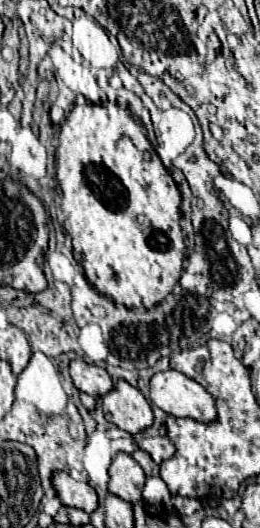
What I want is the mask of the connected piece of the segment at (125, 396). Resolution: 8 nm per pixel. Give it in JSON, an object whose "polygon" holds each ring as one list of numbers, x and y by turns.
{"polygon":[[117,380,115,388,103,396,103,412,107,420,129,434,137,434,153,424,149,402,125,380]]}

